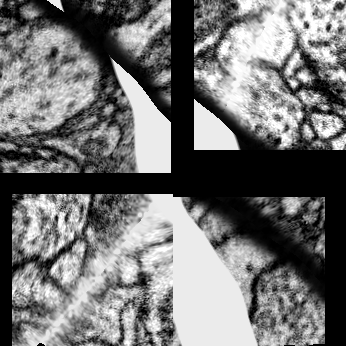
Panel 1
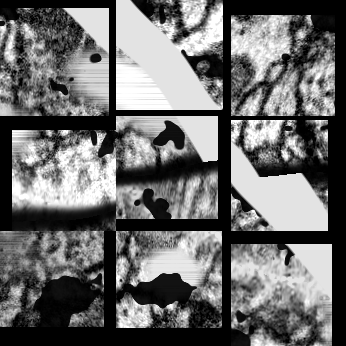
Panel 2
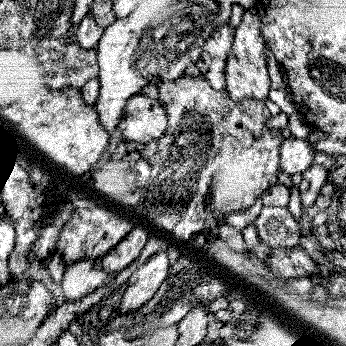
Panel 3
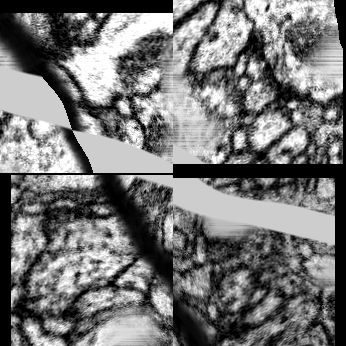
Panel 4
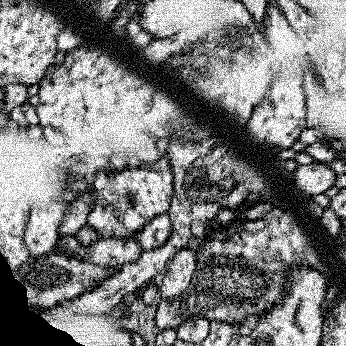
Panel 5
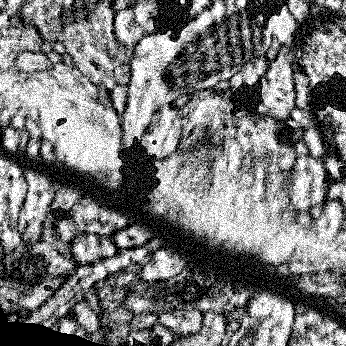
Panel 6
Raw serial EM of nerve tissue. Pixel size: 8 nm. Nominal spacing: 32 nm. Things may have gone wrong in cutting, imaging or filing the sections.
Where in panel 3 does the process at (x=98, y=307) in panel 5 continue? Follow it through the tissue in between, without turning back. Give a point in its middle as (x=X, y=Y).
(x=178, y=202)

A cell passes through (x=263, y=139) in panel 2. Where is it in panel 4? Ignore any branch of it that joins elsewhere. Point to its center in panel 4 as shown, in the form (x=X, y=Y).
(x=230, y=35)

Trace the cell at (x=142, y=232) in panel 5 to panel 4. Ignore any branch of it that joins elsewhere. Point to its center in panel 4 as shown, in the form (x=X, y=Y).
(x=135, y=278)

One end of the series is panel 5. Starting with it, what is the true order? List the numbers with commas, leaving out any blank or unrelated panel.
5, 6, 3, 2, 1, 4

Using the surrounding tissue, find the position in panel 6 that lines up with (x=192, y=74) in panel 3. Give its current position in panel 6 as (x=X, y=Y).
(x=223, y=84)

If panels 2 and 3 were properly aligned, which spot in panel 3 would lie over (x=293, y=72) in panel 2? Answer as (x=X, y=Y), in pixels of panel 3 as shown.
(x=255, y=16)

